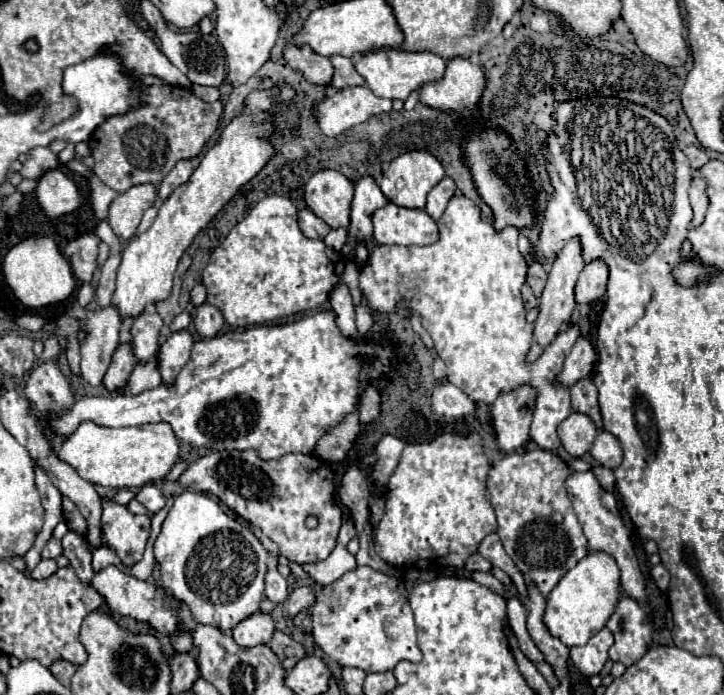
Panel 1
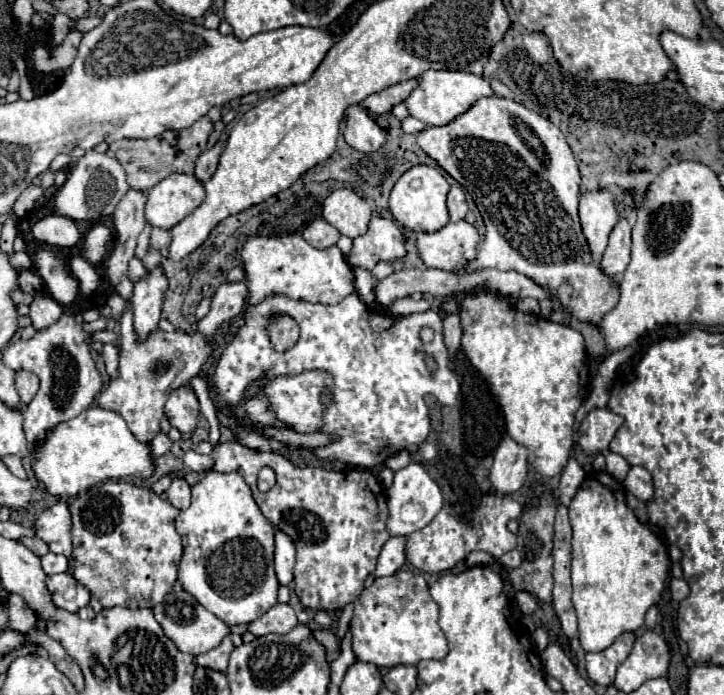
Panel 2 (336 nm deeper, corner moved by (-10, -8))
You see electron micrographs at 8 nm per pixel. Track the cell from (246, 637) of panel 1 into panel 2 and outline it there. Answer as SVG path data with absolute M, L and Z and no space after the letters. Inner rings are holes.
M277 604L257 620L249 624L249 632L255 636L287 634L297 626L297 616L289 604Z

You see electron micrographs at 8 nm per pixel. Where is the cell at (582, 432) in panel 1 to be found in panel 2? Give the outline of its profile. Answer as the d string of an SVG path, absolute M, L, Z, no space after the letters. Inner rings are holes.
M607 408L591 410L579 426L579 432L577 432L579 434L579 446L583 448L585 454L605 452L621 424L623 424L623 418L613 414Z

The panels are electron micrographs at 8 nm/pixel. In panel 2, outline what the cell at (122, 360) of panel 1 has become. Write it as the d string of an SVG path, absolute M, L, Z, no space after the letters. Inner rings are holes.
M161 268L147 274L143 280L135 282L133 310L135 310L137 342L145 342L147 336L153 330L157 330L165 290L167 290L167 278L161 272Z

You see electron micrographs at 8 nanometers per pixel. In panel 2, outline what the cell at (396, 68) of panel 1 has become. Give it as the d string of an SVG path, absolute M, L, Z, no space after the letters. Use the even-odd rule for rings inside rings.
M425 70L419 76L419 86L409 94L405 104L407 104L409 116L423 120L427 126L443 126L443 124L451 122L451 118L455 118L463 110L467 110L467 106L471 106L471 102L475 102L483 96L491 96L491 94L493 94L493 90L491 90L489 82L475 74L455 72L455 70Z

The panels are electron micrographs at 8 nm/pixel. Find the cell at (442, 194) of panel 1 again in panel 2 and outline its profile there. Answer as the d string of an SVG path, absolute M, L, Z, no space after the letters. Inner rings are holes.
M451 188L447 194L447 210L451 216L451 222L463 220L467 216L467 202L463 188Z

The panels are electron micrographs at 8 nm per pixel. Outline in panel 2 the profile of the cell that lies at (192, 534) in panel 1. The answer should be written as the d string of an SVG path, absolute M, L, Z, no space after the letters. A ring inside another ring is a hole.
M209 470L207 478L193 486L191 506L177 516L177 532L183 536L183 558L179 564L177 580L181 582L185 592L195 596L195 600L201 606L205 606L217 618L221 618L227 626L249 624L277 604L279 582L273 572L273 550L275 550L273 534L275 530L263 518L261 510L255 506L255 500L243 476L235 472L219 474L219 472Z

